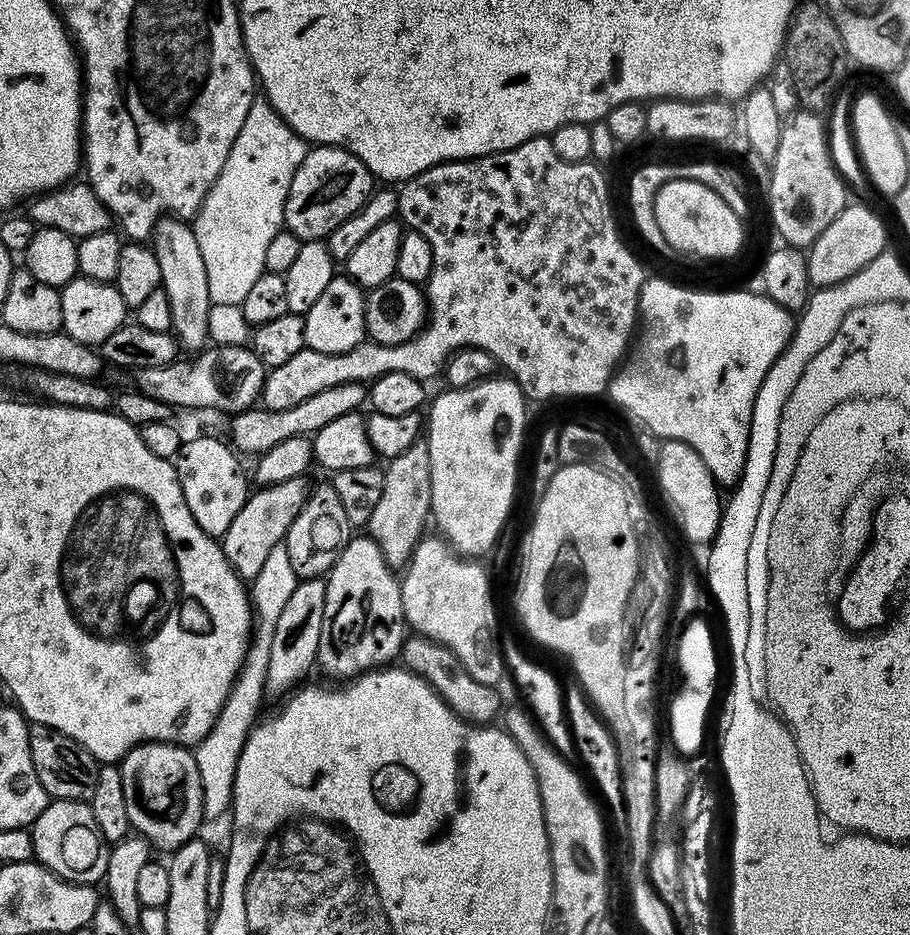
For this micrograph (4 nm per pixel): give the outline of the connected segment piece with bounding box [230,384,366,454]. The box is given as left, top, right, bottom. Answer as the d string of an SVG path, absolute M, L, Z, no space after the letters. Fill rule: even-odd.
M339 384L332 386L330 390L322 390L322 394L314 394L314 398L306 398L306 402L298 402L298 406L294 406L290 410L269 412L263 407L256 406L246 412L237 412L231 417L231 447L240 454L243 452L263 454L266 450L278 446L278 442L286 442L286 438L314 434L322 426L326 426L326 422L334 422L334 418L342 418L342 414L357 411L363 400L365 403L366 388L364 384Z

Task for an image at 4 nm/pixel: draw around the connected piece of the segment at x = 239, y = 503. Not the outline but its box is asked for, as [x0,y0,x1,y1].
[179,436,250,538]

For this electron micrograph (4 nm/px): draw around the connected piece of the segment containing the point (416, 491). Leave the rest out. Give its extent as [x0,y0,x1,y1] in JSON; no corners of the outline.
[366,439,432,570]

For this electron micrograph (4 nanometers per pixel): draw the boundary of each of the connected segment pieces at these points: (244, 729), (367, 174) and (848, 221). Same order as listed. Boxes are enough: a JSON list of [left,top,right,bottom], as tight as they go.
[[194,543,298,821],[284,146,372,241],[807,203,885,290]]

